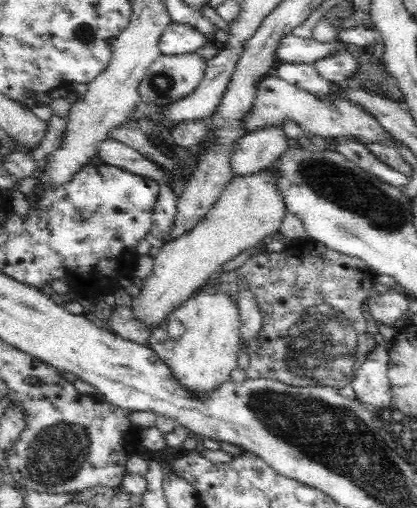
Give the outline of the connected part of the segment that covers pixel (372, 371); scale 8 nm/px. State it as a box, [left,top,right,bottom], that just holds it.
[351,341,392,411]

